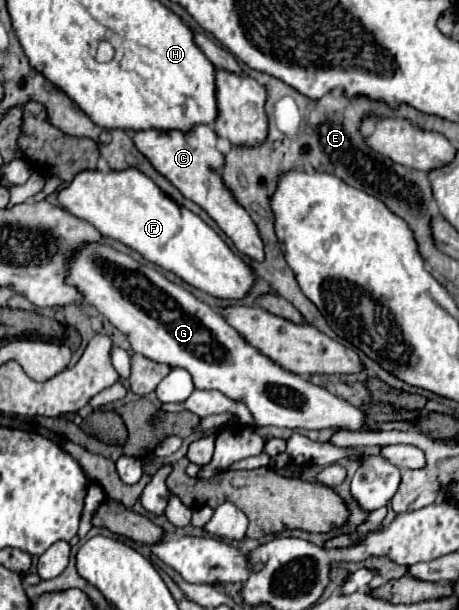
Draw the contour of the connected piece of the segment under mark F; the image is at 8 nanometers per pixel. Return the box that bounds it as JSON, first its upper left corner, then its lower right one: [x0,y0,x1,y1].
[58,167,254,299]

